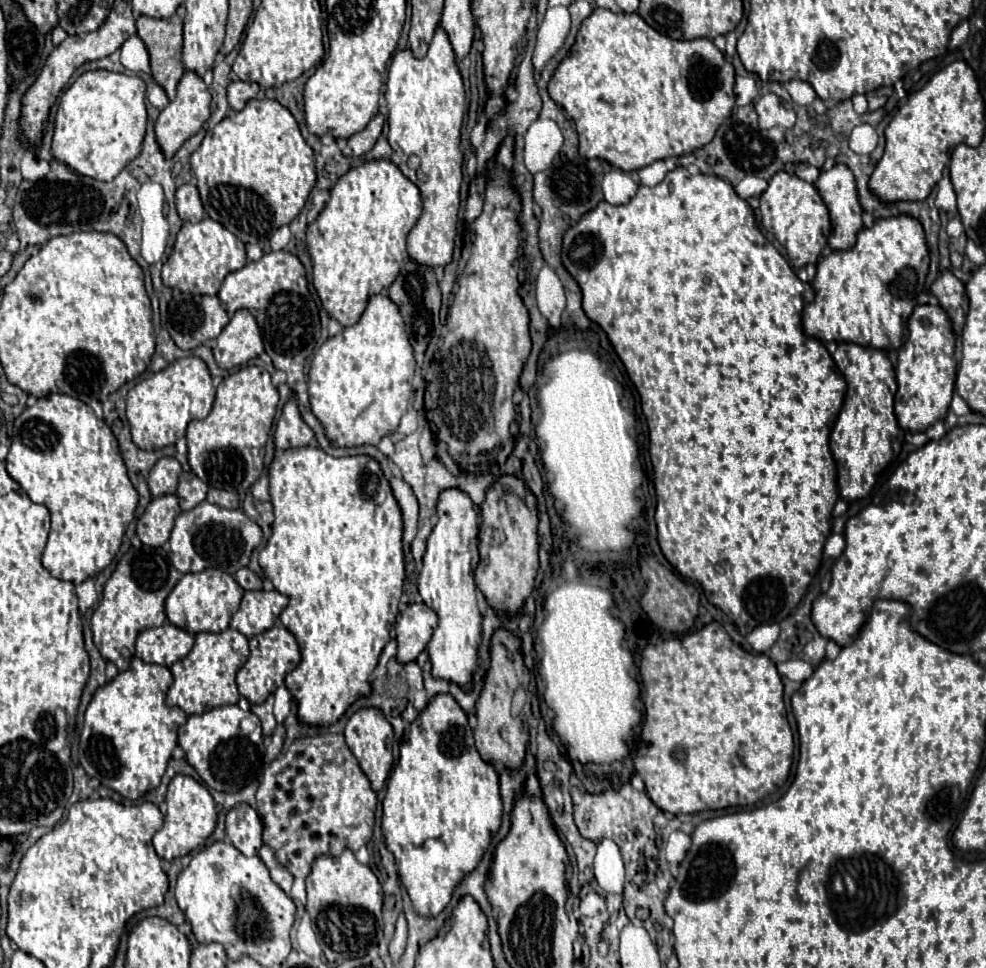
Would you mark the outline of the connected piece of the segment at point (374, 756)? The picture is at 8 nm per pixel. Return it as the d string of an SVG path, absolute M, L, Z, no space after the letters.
M375 708L359 710L351 716L351 720L345 726L345 742L347 742L349 750L353 752L353 756L357 758L367 780L371 782L373 792L379 792L385 786L391 766L393 766L393 728L391 728L391 724Z

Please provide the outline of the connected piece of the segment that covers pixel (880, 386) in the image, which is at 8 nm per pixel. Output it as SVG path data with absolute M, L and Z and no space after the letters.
M837 344L833 360L845 376L847 394L833 426L829 446L837 464L839 494L843 500L851 502L867 496L873 490L877 476L893 458L889 430L899 430L893 410L897 380L887 354L881 350L863 348L857 344Z

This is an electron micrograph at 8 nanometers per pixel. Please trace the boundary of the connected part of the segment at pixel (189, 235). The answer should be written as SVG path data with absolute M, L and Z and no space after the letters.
M203 218L197 224L187 222L181 226L173 252L167 258L167 262L163 264L161 280L165 286L179 288L181 292L217 296L225 276L229 272L241 270L245 264L247 264L247 256L245 256L243 242L235 238L229 230L225 230L219 222L211 218Z

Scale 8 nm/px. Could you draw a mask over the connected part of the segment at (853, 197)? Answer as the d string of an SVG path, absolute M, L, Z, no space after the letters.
M835 164L831 170L821 172L821 176L815 182L815 188L819 190L825 206L829 208L829 216L833 224L833 230L829 236L829 248L831 250L849 250L849 246L853 246L853 242L857 240L857 234L863 230L863 220L861 220L863 208L857 198L853 172L845 164Z

